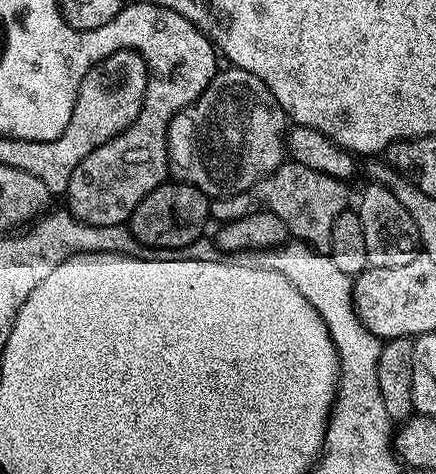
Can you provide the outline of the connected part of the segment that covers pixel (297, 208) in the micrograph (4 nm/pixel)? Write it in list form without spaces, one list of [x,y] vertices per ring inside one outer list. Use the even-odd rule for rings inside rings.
[[[286,160],[273,174],[258,180],[250,188],[237,194],[222,194],[213,197],[210,202],[210,218],[213,223],[223,224],[243,218],[248,213],[269,210],[278,216],[289,235],[313,250],[326,252],[330,248],[330,232],[334,229],[334,220],[349,205],[348,190],[341,179],[314,172],[306,164]]]

